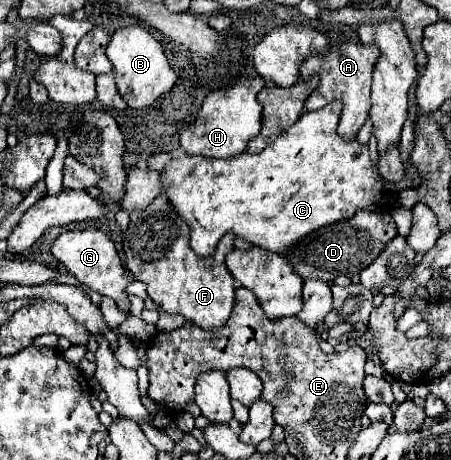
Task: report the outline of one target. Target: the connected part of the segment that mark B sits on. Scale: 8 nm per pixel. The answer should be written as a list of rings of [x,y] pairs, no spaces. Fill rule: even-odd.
[[[127,26],[113,34],[109,46],[107,46],[107,58],[113,64],[115,84],[119,90],[119,96],[131,106],[131,108],[147,108],[151,106],[161,94],[169,92],[177,80],[177,74],[167,62],[167,56],[163,54],[163,46],[151,36],[151,32],[143,26]]]

